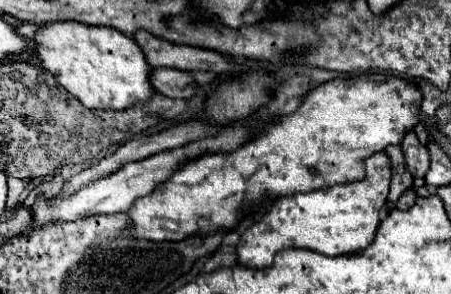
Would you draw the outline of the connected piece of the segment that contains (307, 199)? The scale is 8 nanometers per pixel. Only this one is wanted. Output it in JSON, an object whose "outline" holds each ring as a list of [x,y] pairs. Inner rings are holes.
{"outline":[[[381,151],[371,155],[365,163],[365,177],[353,183],[335,184],[309,193],[293,193],[273,201],[271,209],[255,219],[239,237],[235,247],[237,261],[251,269],[271,267],[273,257],[281,249],[301,247],[323,255],[345,255],[365,249],[379,225],[379,211],[389,193],[389,157]]]}

